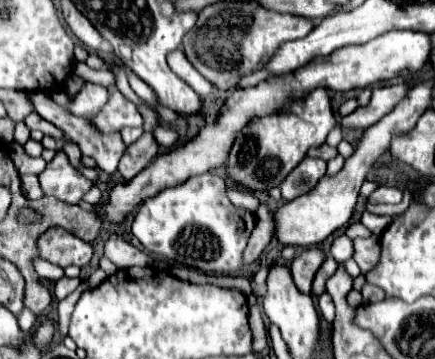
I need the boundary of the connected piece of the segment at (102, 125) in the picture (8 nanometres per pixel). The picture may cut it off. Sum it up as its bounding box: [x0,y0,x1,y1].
[88,85,142,133]

